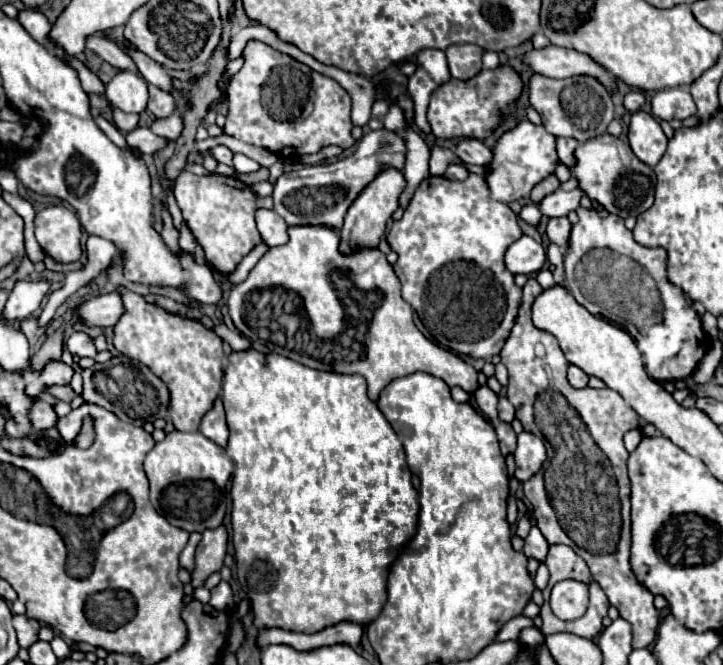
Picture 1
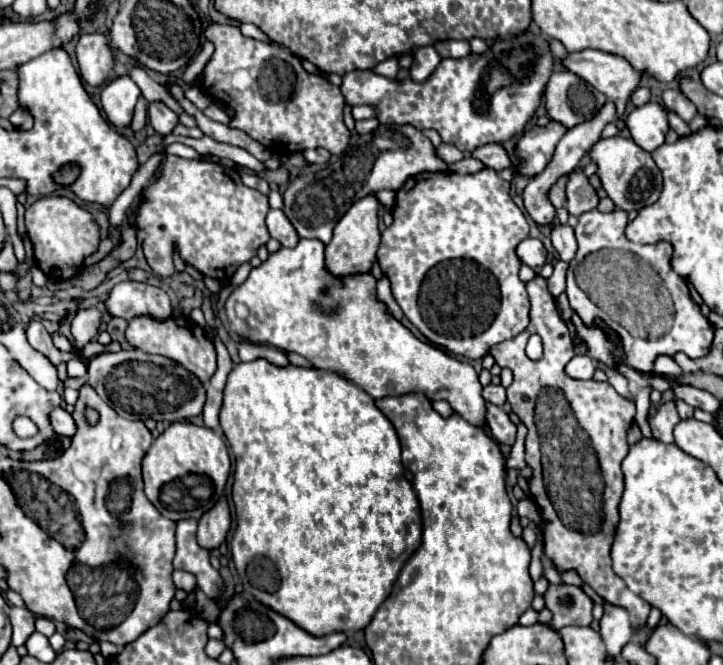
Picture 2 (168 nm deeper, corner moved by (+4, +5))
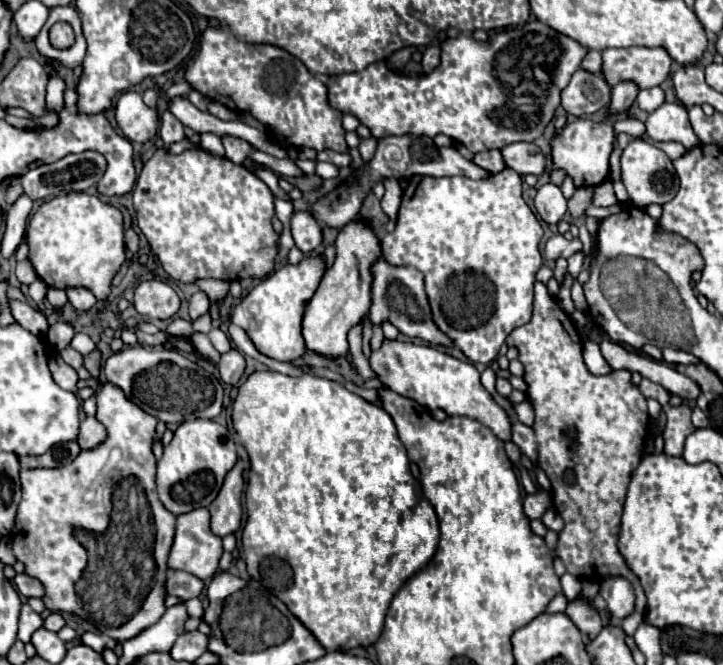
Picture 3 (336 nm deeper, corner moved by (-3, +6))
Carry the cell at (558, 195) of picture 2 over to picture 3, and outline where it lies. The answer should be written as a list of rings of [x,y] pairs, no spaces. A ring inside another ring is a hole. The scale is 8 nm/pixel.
[[[580,186],[576,188],[574,196],[568,200],[568,212],[578,218],[584,214],[584,210],[590,206],[590,198],[592,198],[592,188],[588,186]]]

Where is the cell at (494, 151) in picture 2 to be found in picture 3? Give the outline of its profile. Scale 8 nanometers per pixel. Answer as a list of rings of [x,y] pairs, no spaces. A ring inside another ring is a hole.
[[[514,142],[514,144],[508,144],[506,148],[502,148],[500,152],[504,158],[504,164],[508,168],[516,170],[520,176],[524,176],[524,174],[542,176],[544,168],[546,168],[540,148],[530,142]]]

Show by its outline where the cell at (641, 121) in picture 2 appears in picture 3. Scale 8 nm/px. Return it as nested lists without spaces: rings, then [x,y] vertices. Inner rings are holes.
[[[664,102],[658,110],[648,114],[648,120],[644,124],[646,136],[652,142],[676,140],[682,142],[686,148],[694,148],[700,142],[688,122],[688,112],[682,104]]]

